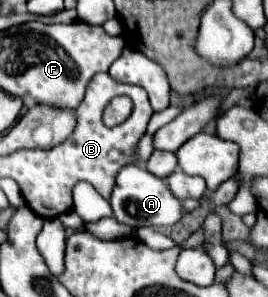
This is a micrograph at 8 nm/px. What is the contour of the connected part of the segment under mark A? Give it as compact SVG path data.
M130 164L120 170L116 176L116 186L110 198L114 218L118 222L130 224L132 228L142 228L142 226L172 226L176 224L184 210L182 210L182 200L174 198L174 194L168 190L168 184L164 178L156 178L152 172L148 172L142 166Z

